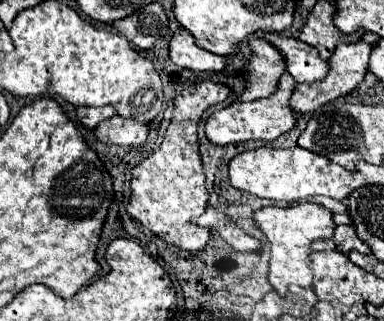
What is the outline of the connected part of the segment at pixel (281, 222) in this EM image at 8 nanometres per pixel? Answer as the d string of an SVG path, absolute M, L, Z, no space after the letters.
M299 203L291 207L263 207L253 213L253 221L257 229L267 237L271 243L271 259L269 259L269 283L271 287L285 297L287 287L299 285L299 287L311 287L313 275L309 273L307 257L311 253L311 241L321 237L333 237L335 223L333 213L327 211L321 205L313 203Z

